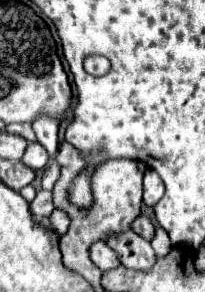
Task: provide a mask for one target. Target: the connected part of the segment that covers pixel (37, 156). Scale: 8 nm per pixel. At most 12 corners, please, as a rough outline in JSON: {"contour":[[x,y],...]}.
{"contour":[[30,142],[22,162],[40,170],[48,162],[48,154],[38,142]]}

